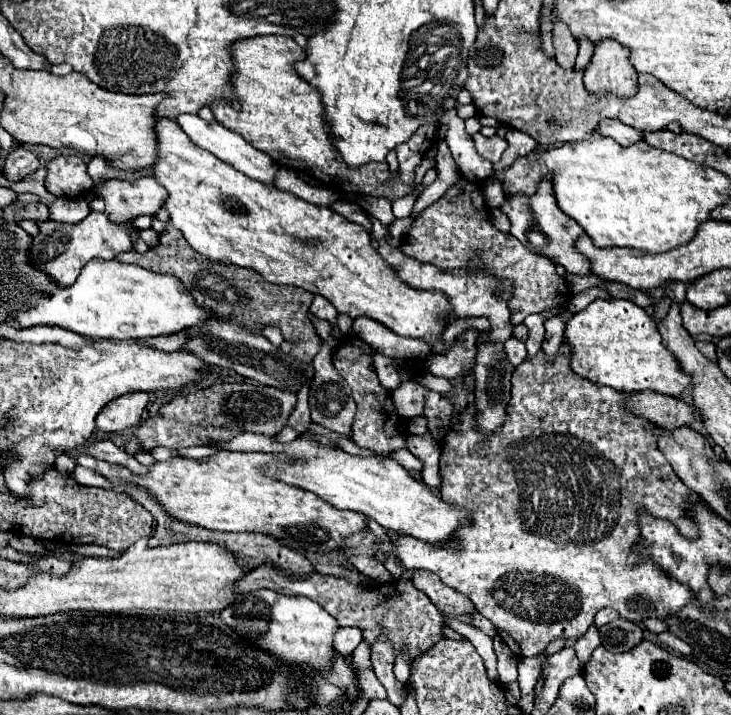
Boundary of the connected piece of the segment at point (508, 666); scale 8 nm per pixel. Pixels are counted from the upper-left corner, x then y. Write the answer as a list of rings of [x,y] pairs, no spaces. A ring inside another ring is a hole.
[[[494,636],[494,650],[498,656],[498,674],[500,674],[500,682],[508,684],[514,682],[518,678],[518,656],[502,642],[500,636]]]

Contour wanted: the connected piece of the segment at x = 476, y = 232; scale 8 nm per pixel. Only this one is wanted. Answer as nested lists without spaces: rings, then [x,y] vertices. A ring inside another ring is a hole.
[[[456,108],[446,110],[442,114],[440,124],[444,124],[446,130],[446,142],[450,146],[450,152],[460,166],[460,180],[434,204],[424,208],[406,240],[402,242],[400,250],[420,262],[434,264],[434,266],[446,266],[446,268],[486,268],[494,270],[494,274],[510,278],[514,282],[514,296],[508,302],[512,312],[512,324],[518,326],[524,322],[528,314],[542,312],[546,308],[554,308],[558,304],[568,302],[568,286],[566,280],[556,274],[554,264],[548,258],[542,258],[538,254],[532,254],[518,238],[512,234],[500,232],[492,226],[488,218],[488,206],[480,188],[480,180],[492,176],[492,164],[486,162],[482,156],[474,150],[472,136],[464,130],[464,120],[456,114]],[[474,174],[474,176],[472,176]]]

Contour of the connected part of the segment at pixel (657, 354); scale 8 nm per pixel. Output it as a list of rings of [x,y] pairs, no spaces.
[[[594,300],[570,318],[566,340],[572,346],[572,370],[598,386],[610,386],[620,392],[652,390],[674,398],[690,386],[690,374],[682,370],[676,356],[662,344],[654,318],[632,300]]]

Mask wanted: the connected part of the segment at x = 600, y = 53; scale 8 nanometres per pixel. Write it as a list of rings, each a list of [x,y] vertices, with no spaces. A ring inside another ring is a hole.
[[[606,38],[596,44],[594,56],[584,72],[584,86],[592,94],[612,92],[618,96],[634,96],[636,76],[638,72],[630,64],[630,48]]]

